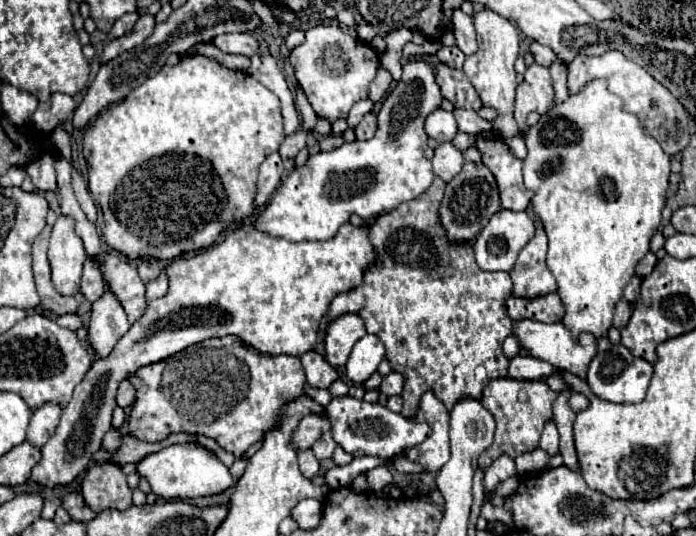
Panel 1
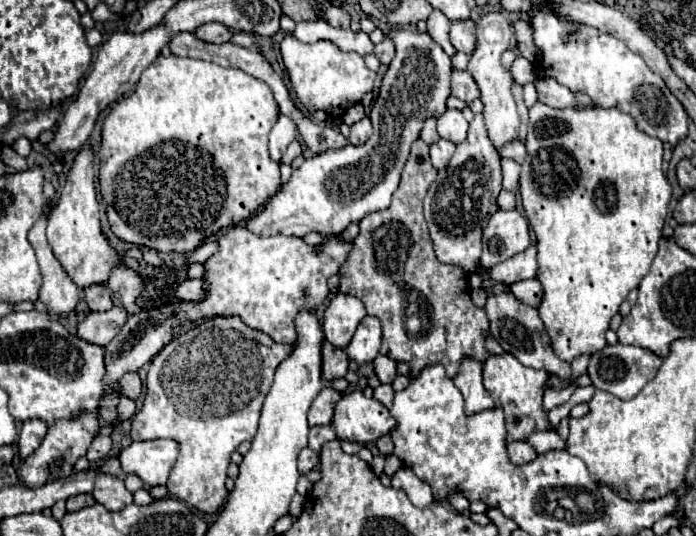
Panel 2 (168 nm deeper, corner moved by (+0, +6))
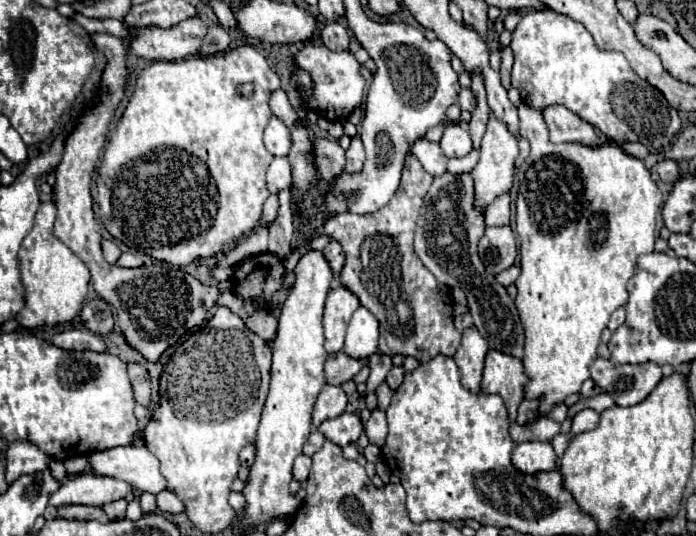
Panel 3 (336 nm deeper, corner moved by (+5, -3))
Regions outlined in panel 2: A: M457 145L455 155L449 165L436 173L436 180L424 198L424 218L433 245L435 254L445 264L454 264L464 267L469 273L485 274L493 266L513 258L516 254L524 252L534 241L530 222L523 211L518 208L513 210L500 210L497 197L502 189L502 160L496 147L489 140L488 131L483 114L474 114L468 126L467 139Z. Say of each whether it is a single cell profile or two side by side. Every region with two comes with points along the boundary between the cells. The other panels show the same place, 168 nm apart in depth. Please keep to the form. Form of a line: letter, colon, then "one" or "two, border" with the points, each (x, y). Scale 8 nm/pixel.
A: two, border (499, 209), (488, 218), (481, 231), (479, 265), (485, 272)

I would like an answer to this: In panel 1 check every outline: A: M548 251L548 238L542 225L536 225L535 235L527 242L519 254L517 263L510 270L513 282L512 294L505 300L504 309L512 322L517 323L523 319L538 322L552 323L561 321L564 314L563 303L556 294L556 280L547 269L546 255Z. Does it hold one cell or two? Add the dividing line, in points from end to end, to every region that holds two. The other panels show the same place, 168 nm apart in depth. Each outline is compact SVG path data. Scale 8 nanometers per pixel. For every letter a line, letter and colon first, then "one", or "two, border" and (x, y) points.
A: two, border (555, 292), (550, 291), (547, 294), (531, 298), (512, 294)

